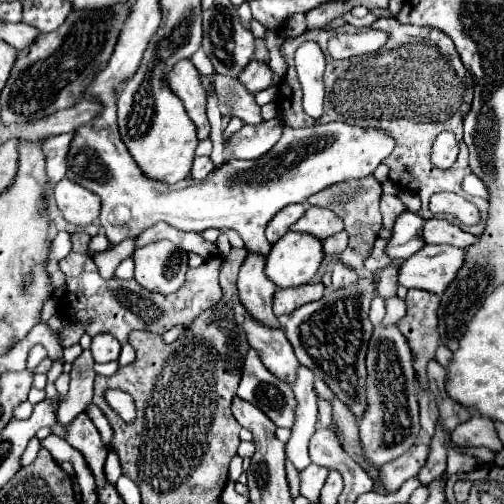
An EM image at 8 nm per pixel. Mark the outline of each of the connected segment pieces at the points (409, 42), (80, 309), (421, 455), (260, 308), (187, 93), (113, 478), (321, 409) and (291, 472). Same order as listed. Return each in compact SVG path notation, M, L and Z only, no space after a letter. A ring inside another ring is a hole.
M381 17L371 29L381 29L389 35L385 47L375 53L351 57L347 61L335 61L329 51L327 43L333 35L333 29L313 29L295 39L287 39L281 47L281 53L287 61L287 73L279 87L279 111L285 119L287 127L311 127L317 123L331 123L341 121L347 125L357 127L375 127L383 129L389 137L395 139L395 149L389 157L383 159L383 165L389 167L389 179L421 197L419 217L431 219L435 217L429 211L429 197L439 191L451 191L467 201L473 197L461 189L461 181L465 175L471 173L467 165L467 147L463 145L463 119L471 109L473 101L473 77L463 67L453 41L439 29L431 27L413 27L403 25L397 19ZM313 41L319 43L321 51L325 53L325 103L323 115L319 119L311 119L301 105L301 85L297 79L293 55L297 47L303 43ZM441 131L453 131L459 141L459 157L457 163L449 169L437 169L431 165L431 145Z
M71 233L71 253L59 261L59 269L65 273L67 291L59 299L63 307L59 309L65 319L73 323L89 323L85 333L91 337L99 331L111 333L119 343L125 343L133 329L143 329L151 333L165 333L173 325L191 325L191 321L203 311L219 301L219 257L209 257L197 269L187 271L185 285L169 295L145 291L135 279L123 281L119 277L103 279L93 263L93 253L89 253L89 235L87 233Z
M427 445L411 447L403 457L399 457L399 459L383 465L383 469L379 469L379 485L387 493L397 491L403 485L403 481L407 481L419 473L419 469L425 465L427 455L429 455Z
M247 251L237 279L239 299L243 301L243 305L247 305L247 311L255 313L255 317L259 317L265 325L279 325L271 309L273 293L277 291L277 287L267 281L267 275L263 273L263 261L263 255Z
M181 59L173 65L173 69L167 73L165 79L169 89L183 101L191 121L197 127L197 137L207 139L211 131L211 125L207 119L207 107L205 107L207 99L195 65L189 59Z
M109 451L105 466L104 472L107 478L107 481L111 484L115 484L119 477L122 475L121 465L119 463L119 457L114 451Z
M318 398L318 421L321 427L329 427L331 425L331 405L325 399Z
M287 461L287 481L289 481L289 491L291 497L295 499L299 495L299 471L293 469L293 465Z

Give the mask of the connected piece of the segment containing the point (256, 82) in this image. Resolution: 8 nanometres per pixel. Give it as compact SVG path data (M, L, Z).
M251 61L247 67L239 73L239 81L245 85L247 91L257 93L261 89L267 89L271 85L271 67L267 63Z

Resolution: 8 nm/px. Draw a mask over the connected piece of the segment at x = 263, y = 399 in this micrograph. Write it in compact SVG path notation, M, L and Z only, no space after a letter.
M251 347L243 359L237 395L259 407L277 427L289 427L295 421L295 397L291 387L267 373L259 355Z

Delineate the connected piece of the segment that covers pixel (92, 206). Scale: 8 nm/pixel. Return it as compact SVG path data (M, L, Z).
M63 179L53 187L53 199L61 209L65 221L79 227L95 223L101 211L99 197L69 179Z

